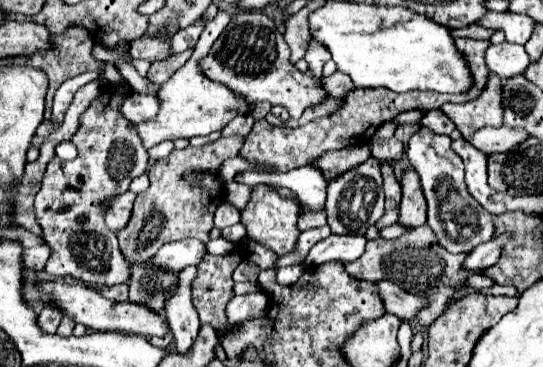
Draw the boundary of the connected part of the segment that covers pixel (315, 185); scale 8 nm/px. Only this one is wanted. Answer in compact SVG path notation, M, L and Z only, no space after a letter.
M310 166L292 170L288 174L268 174L268 172L240 172L234 176L236 182L246 186L258 186L258 184L272 184L272 186L286 186L296 192L302 206L314 212L320 212L324 208L326 200L326 180L324 176Z

